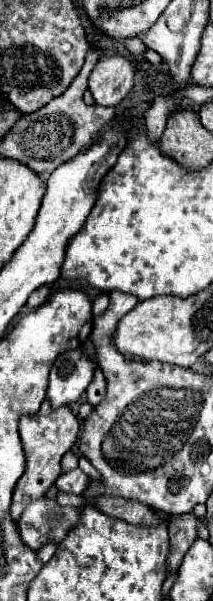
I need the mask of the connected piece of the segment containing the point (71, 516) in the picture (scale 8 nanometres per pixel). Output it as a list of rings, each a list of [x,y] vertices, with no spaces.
[[[42,497],[32,501],[18,519],[20,537],[34,551],[46,543],[58,545],[80,523],[80,515],[80,507],[62,507],[56,499]]]

